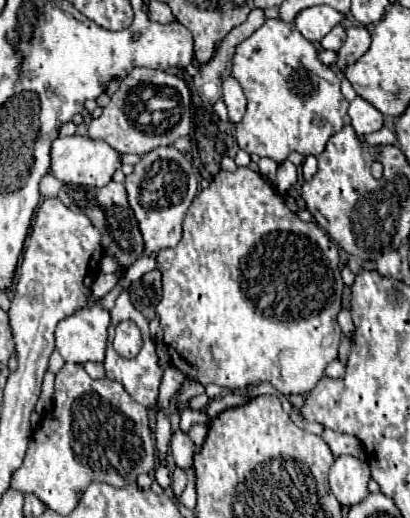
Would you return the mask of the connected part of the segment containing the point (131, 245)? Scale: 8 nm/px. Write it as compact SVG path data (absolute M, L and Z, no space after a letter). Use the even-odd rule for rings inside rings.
M110 181L108 185L96 189L96 187L84 187L84 185L62 185L60 193L58 193L58 199L68 205L70 209L76 209L76 211L82 211L84 215L92 217L92 223L96 225L96 229L100 229L102 233L102 245L104 245L104 251L108 255L114 255L116 261L118 261L118 269L114 273L100 274L94 281L92 289L94 289L94 295L98 299L102 299L116 283L118 279L124 275L124 271L134 265L142 255L144 255L144 239L142 239L142 233L138 229L138 223L134 219L134 225L132 225L132 217L134 213L130 211L130 205L128 205L128 199L126 199L126 189L124 189L124 183L114 183Z

